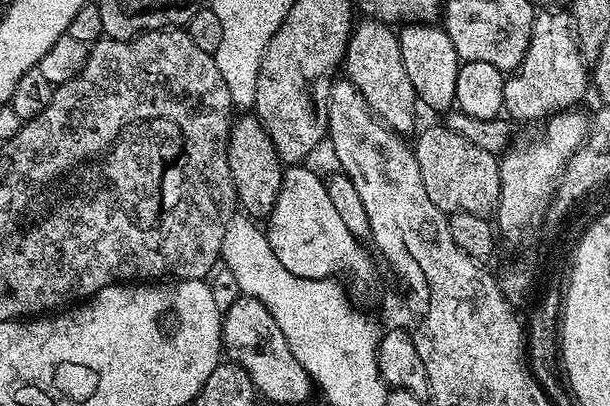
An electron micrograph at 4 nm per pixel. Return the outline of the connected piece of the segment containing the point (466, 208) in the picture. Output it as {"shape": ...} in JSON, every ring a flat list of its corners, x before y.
{"shape":[[446,124,421,130,419,139,413,142,413,149,429,200,448,216,461,212,473,212,473,216,482,218,494,215,499,208,501,192,499,158,485,152,485,148,477,148,477,144,465,140,465,136,457,136]]}

